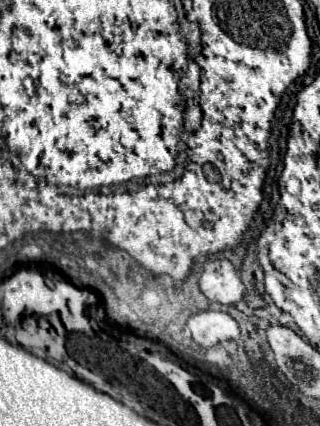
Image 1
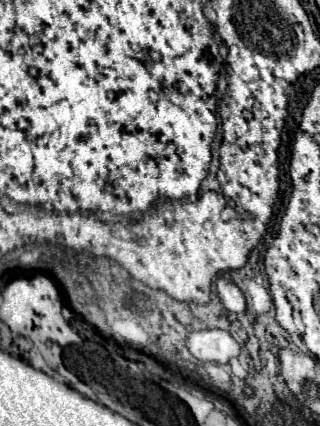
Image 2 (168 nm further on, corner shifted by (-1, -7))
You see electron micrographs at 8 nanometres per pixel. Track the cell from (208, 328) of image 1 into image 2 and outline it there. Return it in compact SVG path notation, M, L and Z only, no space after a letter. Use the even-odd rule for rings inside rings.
M198 330L188 336L188 350L202 362L226 364L240 354L240 344L228 330Z

